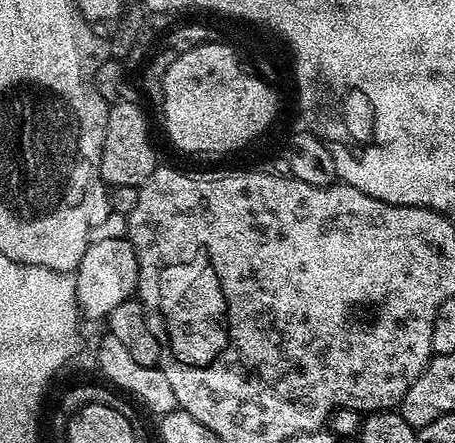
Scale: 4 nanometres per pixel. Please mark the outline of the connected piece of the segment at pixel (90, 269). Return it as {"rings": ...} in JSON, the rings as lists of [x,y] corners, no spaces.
{"rings":[[[125,236],[94,239],[83,254],[75,273],[77,307],[82,317],[108,318],[119,302],[130,299],[136,293],[139,278],[139,262],[133,243]]]}

